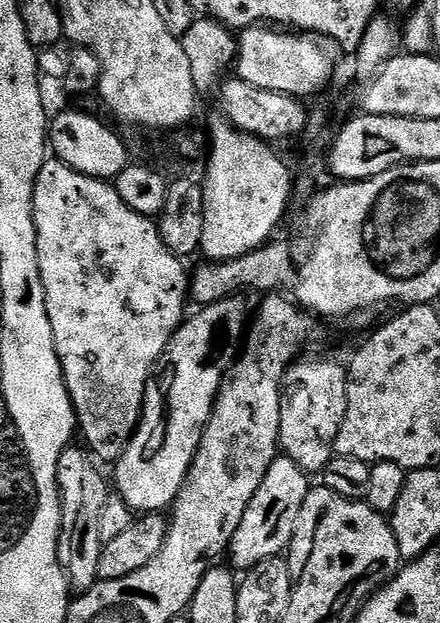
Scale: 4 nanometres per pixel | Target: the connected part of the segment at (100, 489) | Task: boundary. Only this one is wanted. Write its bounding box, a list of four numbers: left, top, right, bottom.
[57,448,111,595]

